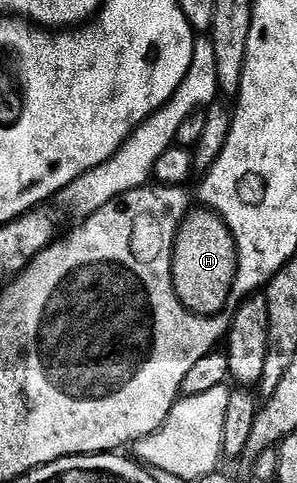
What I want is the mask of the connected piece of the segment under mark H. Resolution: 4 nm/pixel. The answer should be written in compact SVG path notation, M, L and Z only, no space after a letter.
M207 208L190 211L179 226L171 259L171 278L179 302L191 314L215 317L232 297L238 270L238 250L234 234L220 215Z

